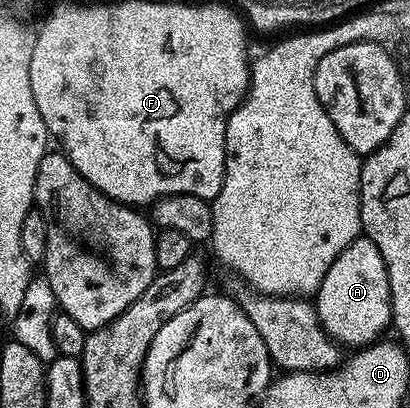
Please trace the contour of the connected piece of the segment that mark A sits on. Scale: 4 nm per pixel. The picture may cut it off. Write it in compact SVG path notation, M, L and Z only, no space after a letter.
M361 234L349 246L345 246L341 254L337 254L337 262L329 266L329 274L325 274L313 303L323 329L340 346L348 344L348 349L358 350L376 343L386 333L383 331L391 324L389 274L385 270L381 250L377 250L368 236Z

